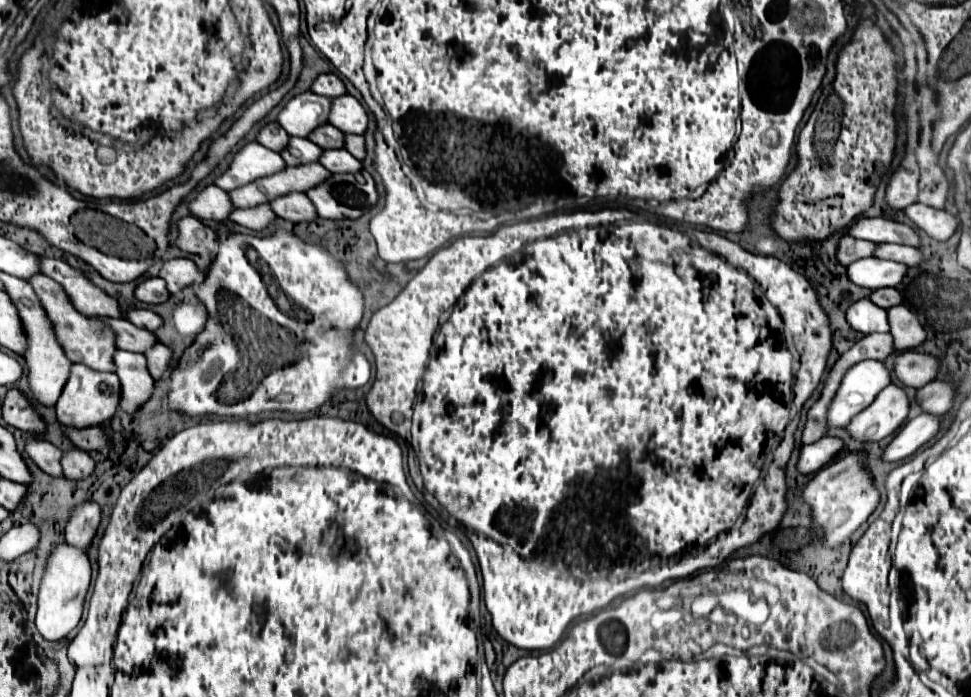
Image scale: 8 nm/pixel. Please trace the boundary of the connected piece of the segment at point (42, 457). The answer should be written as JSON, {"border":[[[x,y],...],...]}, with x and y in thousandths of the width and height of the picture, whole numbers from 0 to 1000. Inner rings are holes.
{"border":[[[32,628],[28,637],[26,637],[26,648],[32,654],[32,660],[48,680],[53,683],[65,683],[65,674],[63,674],[63,654],[65,648],[55,640],[53,634],[48,631],[40,631],[40,628]]]}

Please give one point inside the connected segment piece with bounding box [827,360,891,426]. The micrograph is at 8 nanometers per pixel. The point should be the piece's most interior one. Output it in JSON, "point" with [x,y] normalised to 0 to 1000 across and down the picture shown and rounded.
{"point":[886,554]}

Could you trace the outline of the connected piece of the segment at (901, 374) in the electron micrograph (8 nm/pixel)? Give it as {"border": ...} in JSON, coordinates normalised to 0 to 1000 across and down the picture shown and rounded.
{"border":[[[934,502],[922,514],[922,537],[932,554],[951,557],[951,551],[963,545],[965,531],[967,531],[967,519],[959,508]]]}

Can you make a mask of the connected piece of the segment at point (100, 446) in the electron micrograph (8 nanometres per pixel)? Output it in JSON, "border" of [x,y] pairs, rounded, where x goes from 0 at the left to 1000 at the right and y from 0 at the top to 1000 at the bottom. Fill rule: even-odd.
{"border":[[[65,611],[65,620],[71,626],[71,631],[79,643],[83,643],[88,648],[94,648],[94,646],[106,648],[110,643],[110,626],[106,626],[106,614],[102,614],[102,611],[94,611],[94,614],[85,614],[85,617]]]}

